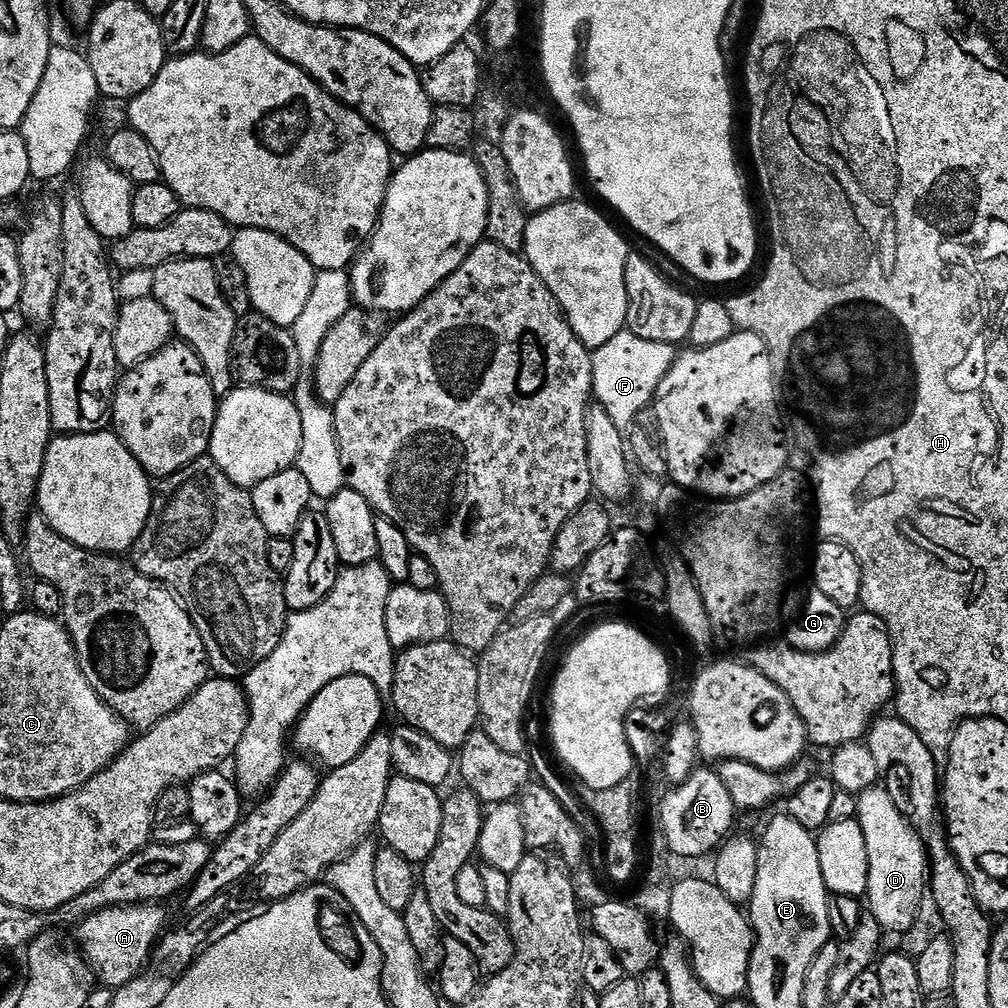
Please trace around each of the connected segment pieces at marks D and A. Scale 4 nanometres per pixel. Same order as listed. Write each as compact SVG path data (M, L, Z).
M884 786L871 788L858 797L858 819L862 834L866 834L867 911L879 922L885 933L906 933L910 926L914 926L914 918L926 895L926 877L930 872L926 845L910 823L905 809L903 812L896 805L895 798Z
M159 903L122 905L104 909L82 921L75 929L79 951L100 971L99 983L111 990L124 986L144 969L157 940L164 935L168 916Z

